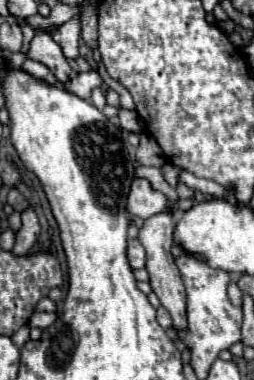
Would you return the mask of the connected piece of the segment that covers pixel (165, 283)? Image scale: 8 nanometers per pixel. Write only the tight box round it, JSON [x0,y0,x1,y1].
[138,213,188,331]

